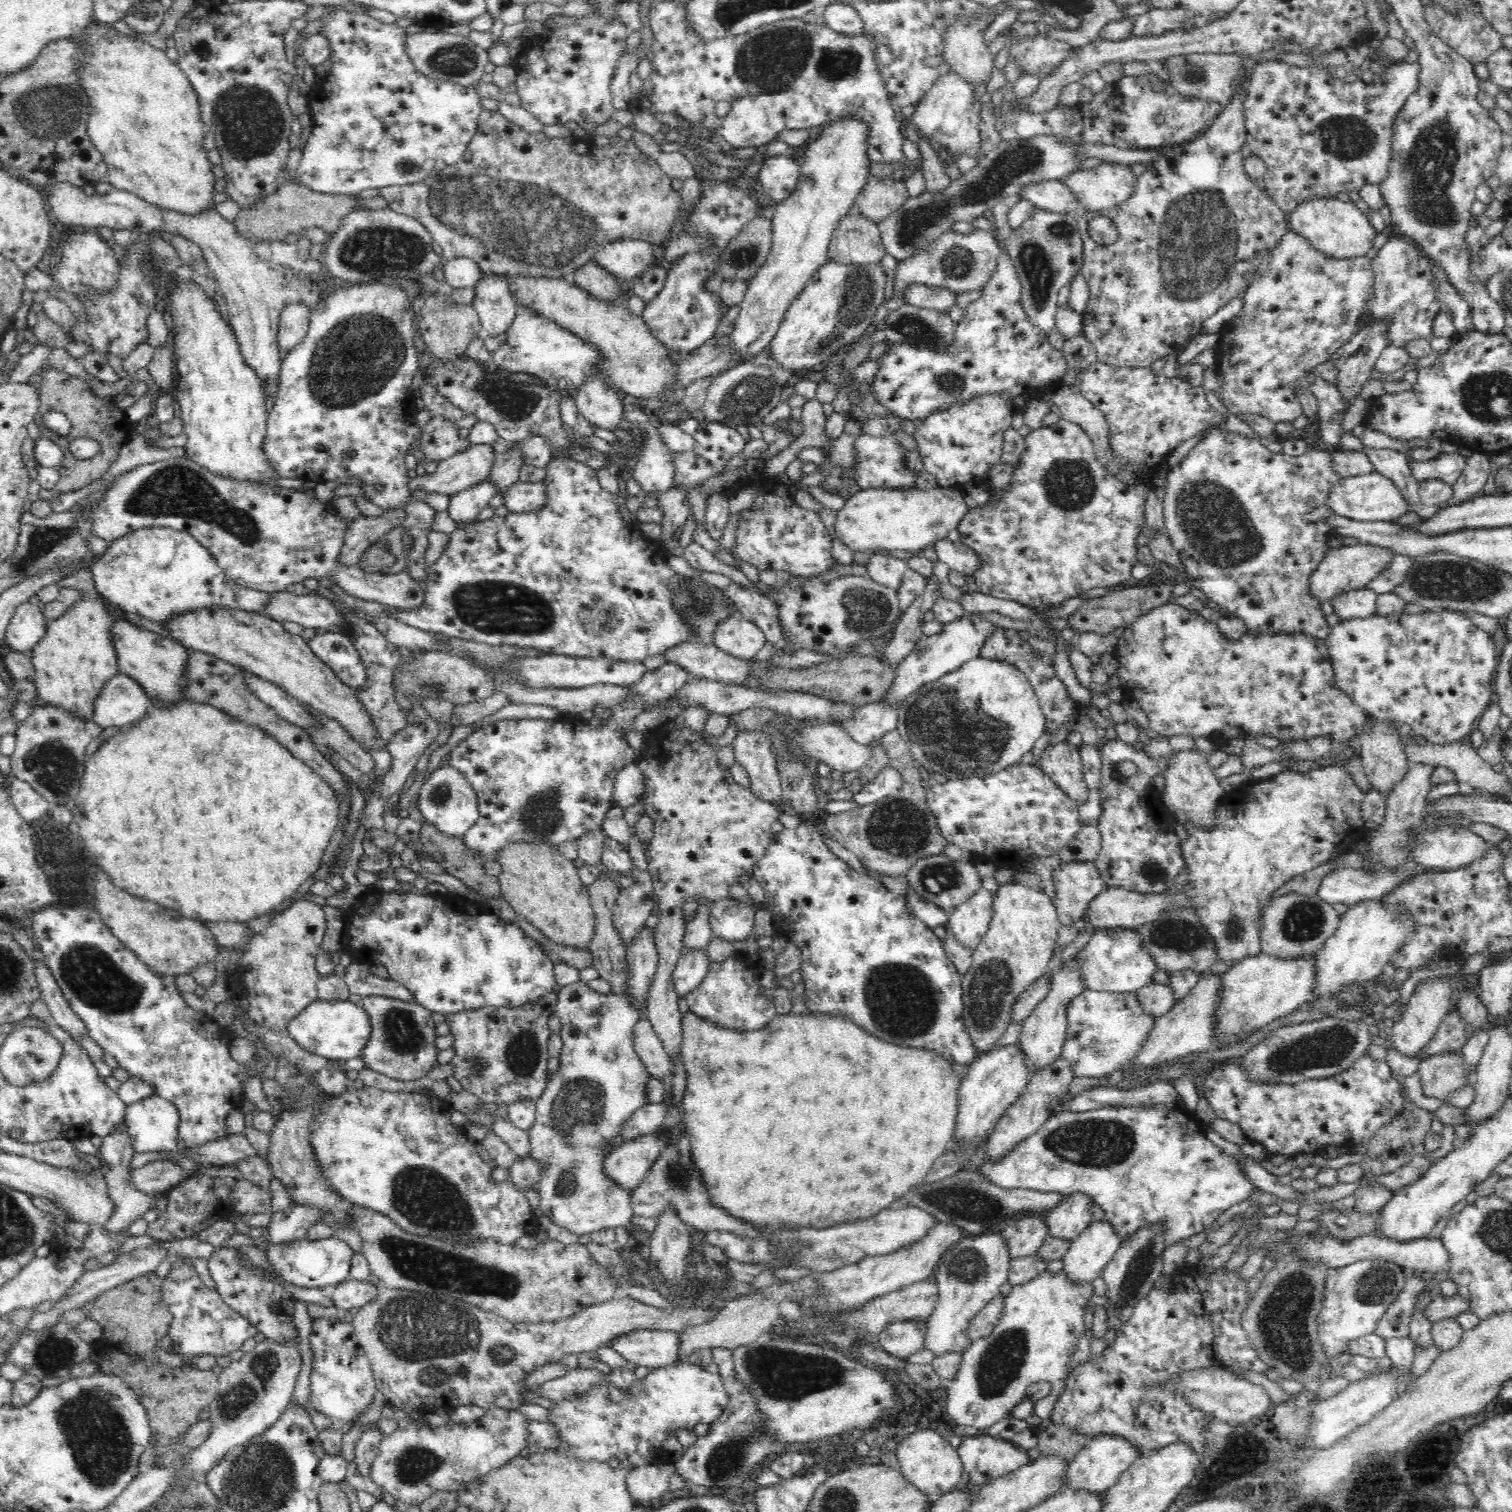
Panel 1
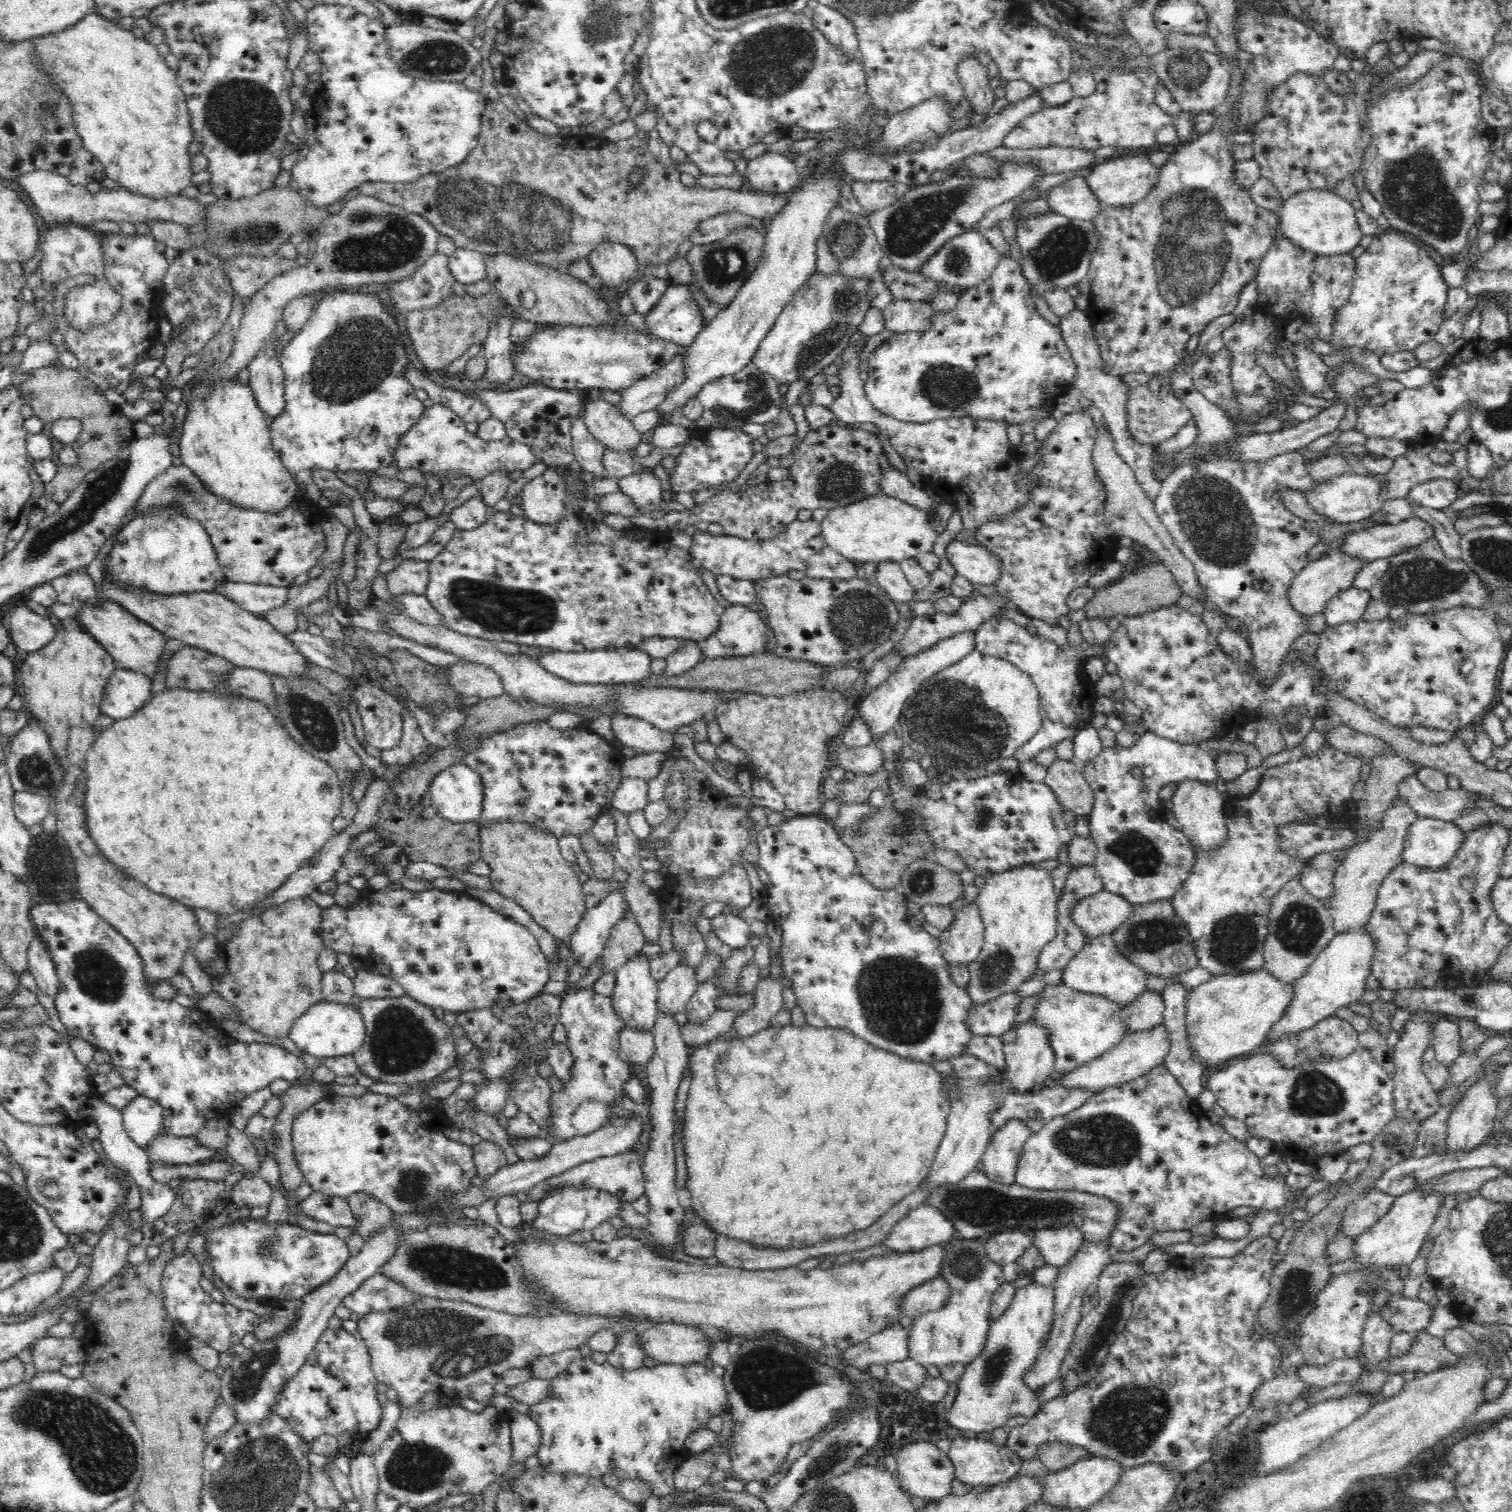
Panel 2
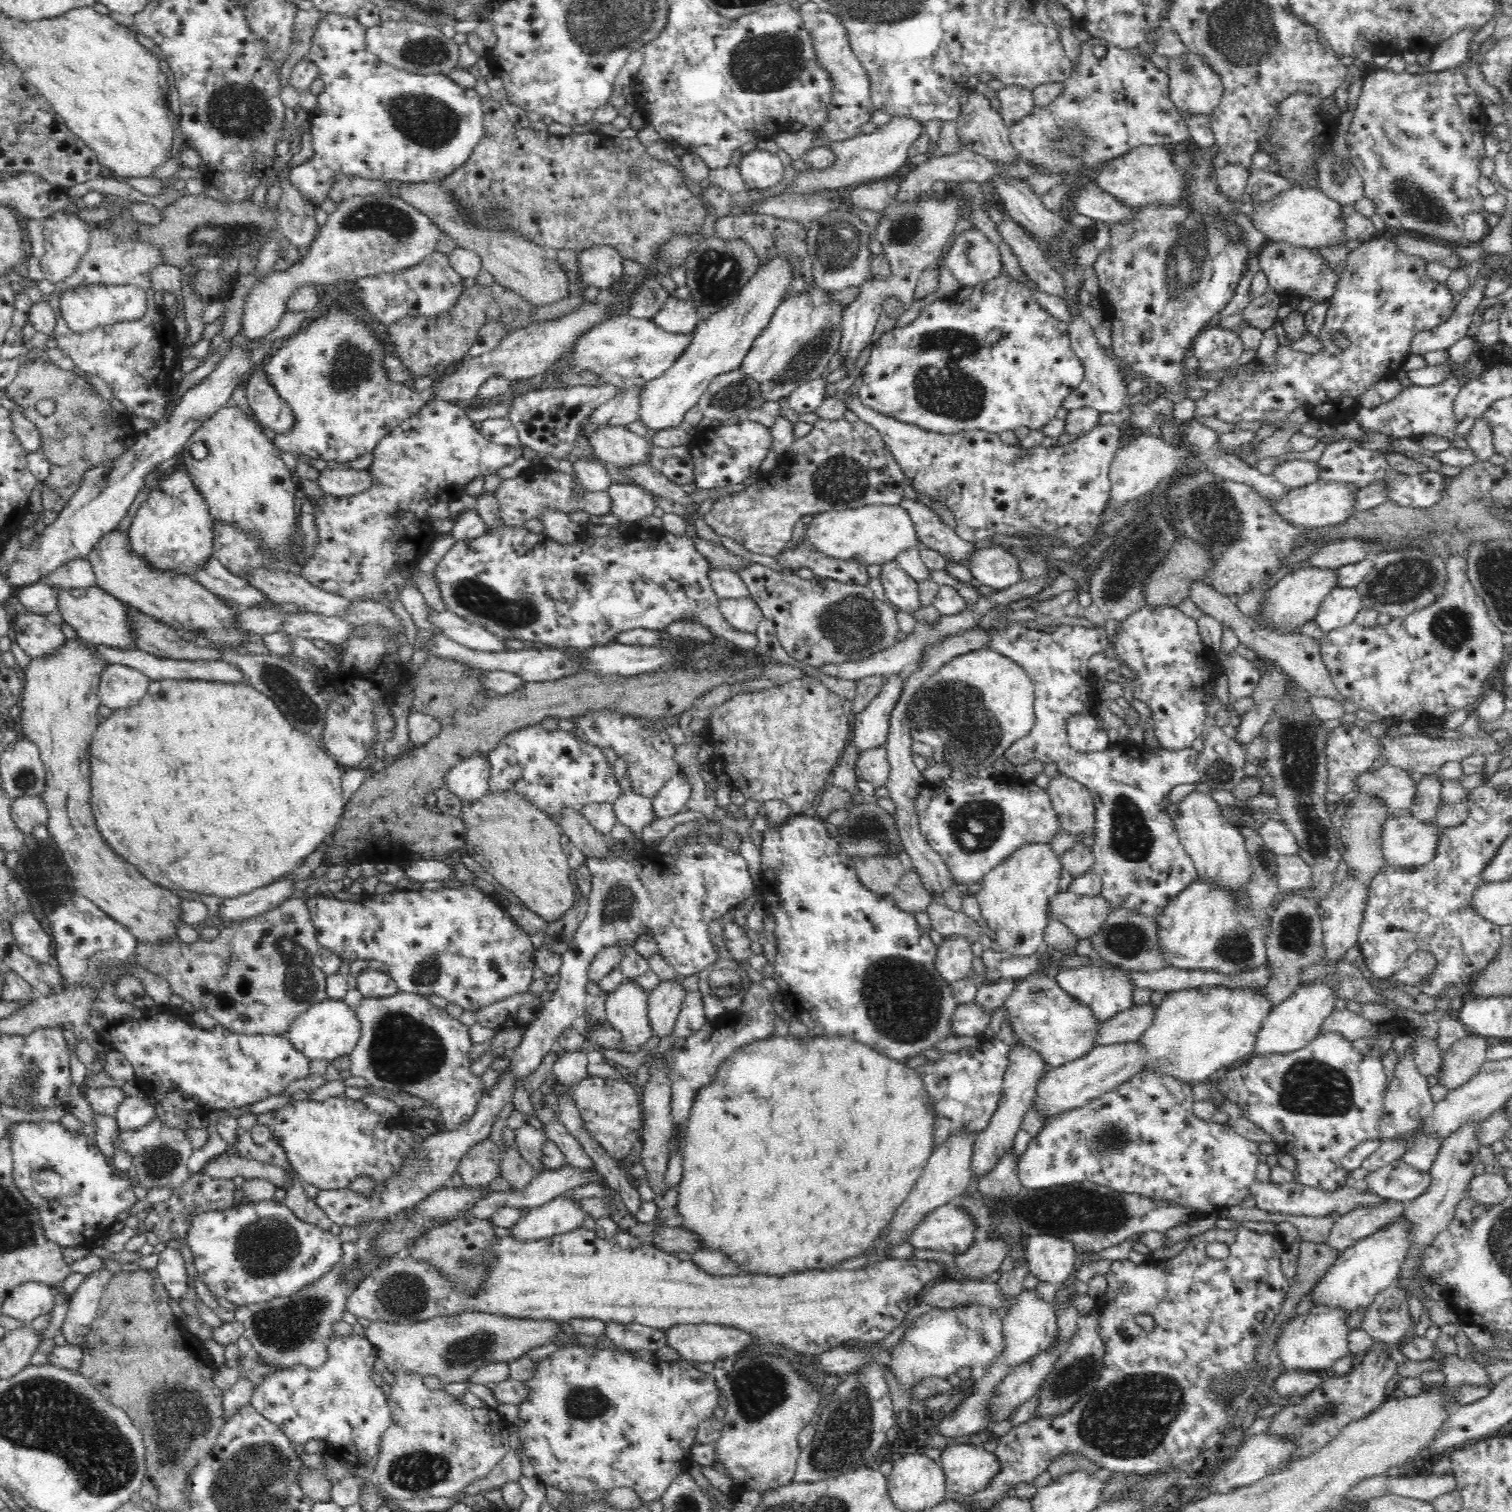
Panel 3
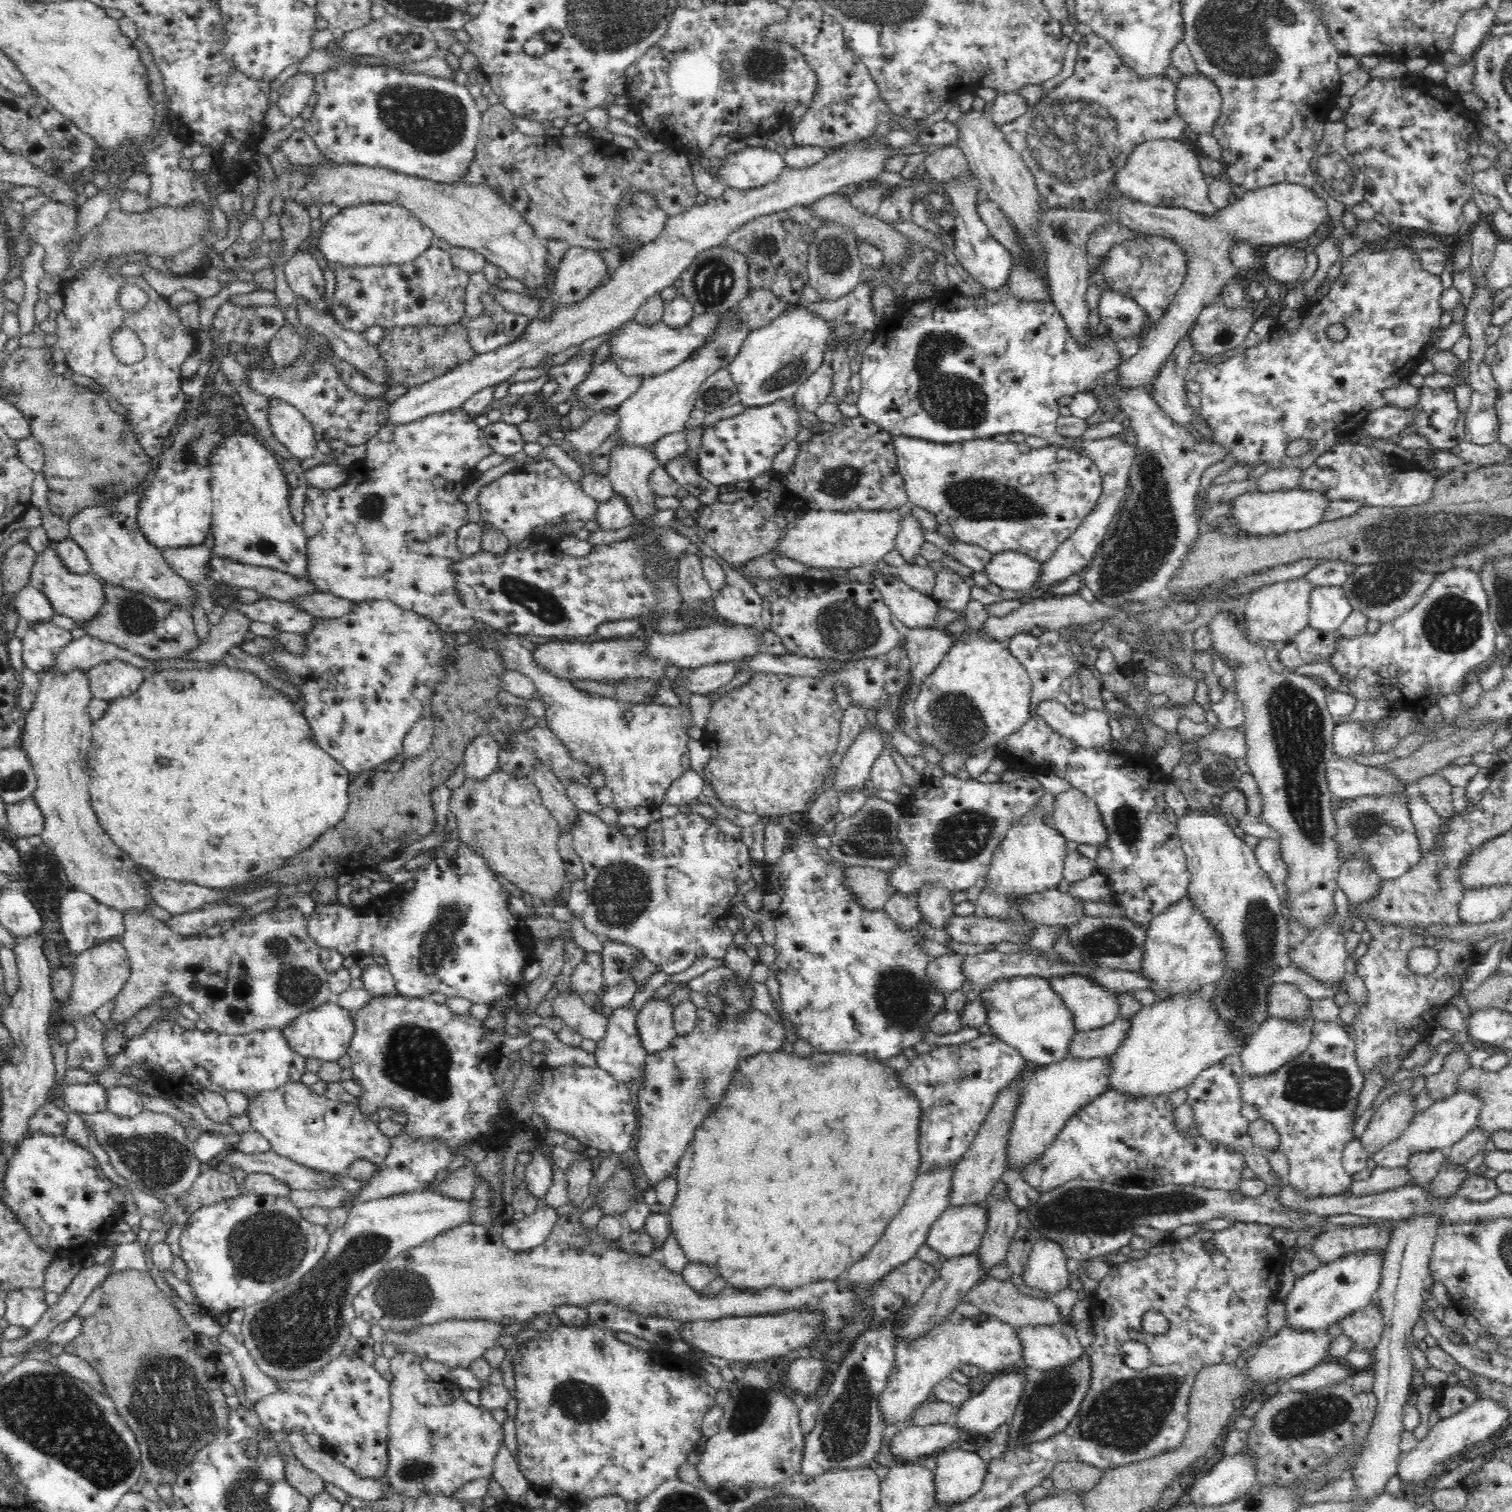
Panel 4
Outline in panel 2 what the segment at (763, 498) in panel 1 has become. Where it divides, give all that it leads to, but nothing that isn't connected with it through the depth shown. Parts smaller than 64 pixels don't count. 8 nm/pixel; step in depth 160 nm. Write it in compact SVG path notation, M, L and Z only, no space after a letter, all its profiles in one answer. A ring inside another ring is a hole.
M816 519L794 520L786 535L772 540L744 540L738 536L711 535L696 532L692 536L691 554L708 572L715 575L730 575L737 579L751 580L786 575L789 570L800 570L810 578L826 580L850 580L858 574L857 562L849 561L828 548L823 541L821 522Z

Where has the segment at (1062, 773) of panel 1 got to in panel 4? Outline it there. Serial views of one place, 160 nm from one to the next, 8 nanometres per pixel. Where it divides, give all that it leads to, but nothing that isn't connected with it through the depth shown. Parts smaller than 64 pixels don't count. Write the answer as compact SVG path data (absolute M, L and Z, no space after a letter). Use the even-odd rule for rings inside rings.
M1074 787L1055 798L1053 822L1064 837L1099 849L1107 842L1108 833L1096 803Z

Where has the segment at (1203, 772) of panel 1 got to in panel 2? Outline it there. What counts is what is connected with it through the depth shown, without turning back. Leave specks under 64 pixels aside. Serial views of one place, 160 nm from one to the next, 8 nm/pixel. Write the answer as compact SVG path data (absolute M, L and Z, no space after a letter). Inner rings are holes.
M1180 782L1171 798L1170 806L1180 823L1182 832L1190 841L1194 852L1212 853L1224 848L1228 842L1228 821L1224 816L1224 804L1227 799L1227 790L1224 787L1206 786L1204 782Z

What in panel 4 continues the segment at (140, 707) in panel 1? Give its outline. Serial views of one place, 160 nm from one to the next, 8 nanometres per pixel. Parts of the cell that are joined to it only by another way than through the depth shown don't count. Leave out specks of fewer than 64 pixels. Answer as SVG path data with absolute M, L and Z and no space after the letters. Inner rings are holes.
M124 659L99 662L85 673L91 695L109 702L132 694L144 680L143 670Z

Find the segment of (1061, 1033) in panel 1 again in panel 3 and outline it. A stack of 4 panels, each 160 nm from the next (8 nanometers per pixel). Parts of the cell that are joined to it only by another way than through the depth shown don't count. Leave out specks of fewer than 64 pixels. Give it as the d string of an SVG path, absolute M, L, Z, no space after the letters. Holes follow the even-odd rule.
M1019 1043L1012 1045L1010 1066L1005 1072L996 1110L993 1112L988 1126L975 1134L974 1137L970 1161L972 1180L978 1180L978 1178L984 1178L986 1174L990 1174L994 1170L994 1166L998 1166L998 1162L1002 1160L1006 1152L1013 1148L1014 1137L1020 1130L1024 1114L1030 1110L1038 1083L1048 1068L1033 1050L1027 1049Z

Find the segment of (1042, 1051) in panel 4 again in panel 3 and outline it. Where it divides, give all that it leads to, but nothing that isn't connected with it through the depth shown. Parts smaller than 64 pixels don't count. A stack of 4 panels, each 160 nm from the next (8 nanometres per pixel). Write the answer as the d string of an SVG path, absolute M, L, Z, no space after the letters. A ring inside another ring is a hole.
M1034 975L1018 981L1003 1003L1015 1042L1033 1050L1049 1068L1085 1055L1094 1047L1097 1028L1102 1024L1094 1020L1086 1006L1062 990L1051 975Z

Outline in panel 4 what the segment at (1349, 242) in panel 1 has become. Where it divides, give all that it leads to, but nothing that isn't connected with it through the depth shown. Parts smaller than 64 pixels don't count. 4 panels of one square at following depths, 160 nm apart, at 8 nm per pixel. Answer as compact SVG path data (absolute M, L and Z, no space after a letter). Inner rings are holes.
M1277 182L1262 188L1248 190L1242 196L1238 197L1238 201L1229 204L1224 208L1218 209L1211 215L1198 213L1187 209L1186 207L1177 206L1152 206L1136 201L1124 195L1115 195L1106 200L1104 209L1110 211L1116 222L1126 225L1146 235L1162 236L1173 241L1182 248L1182 253L1186 257L1186 276L1184 282L1178 290L1178 294L1174 296L1170 306L1166 308L1166 312L1150 326L1150 330L1143 336L1139 344L1139 350L1134 356L1130 356L1125 362L1121 362L1117 366L1118 380L1114 382L1114 387L1118 391L1130 391L1131 389L1147 389L1150 390L1158 370L1166 362L1168 356L1171 355L1174 345L1178 339L1186 332L1192 329L1196 318L1200 316L1202 310L1218 300L1222 293L1222 288L1232 280L1233 277L1241 275L1241 271L1232 263L1230 252L1241 243L1248 243L1252 247L1259 250L1266 249L1271 246L1288 244L1291 242L1300 242L1308 239L1318 228L1328 220L1328 208L1326 201L1320 198L1312 189L1298 183Z

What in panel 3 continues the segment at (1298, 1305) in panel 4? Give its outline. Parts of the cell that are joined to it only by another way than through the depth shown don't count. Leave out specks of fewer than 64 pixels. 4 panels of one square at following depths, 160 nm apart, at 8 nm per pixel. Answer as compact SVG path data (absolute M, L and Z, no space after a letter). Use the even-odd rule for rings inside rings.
M1401 1218L1398 1223L1372 1234L1355 1246L1344 1250L1328 1268L1328 1272L1314 1283L1310 1298L1314 1306L1339 1310L1344 1314L1369 1307L1379 1292L1386 1291L1400 1276L1400 1266L1408 1254L1408 1225Z

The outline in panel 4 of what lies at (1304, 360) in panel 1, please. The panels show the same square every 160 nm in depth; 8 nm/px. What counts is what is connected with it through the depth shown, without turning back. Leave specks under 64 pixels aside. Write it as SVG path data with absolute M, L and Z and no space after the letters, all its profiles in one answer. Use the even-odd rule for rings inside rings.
M1288 244L1271 246L1265 249L1263 263L1271 280L1294 283L1306 269L1307 253L1306 249L1296 249Z

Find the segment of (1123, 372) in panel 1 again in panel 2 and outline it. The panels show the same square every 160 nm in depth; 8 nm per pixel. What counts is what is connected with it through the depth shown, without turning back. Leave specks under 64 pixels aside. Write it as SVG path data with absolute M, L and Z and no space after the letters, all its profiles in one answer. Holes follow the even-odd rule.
M1126 373L1122 375L1123 382L1131 388L1128 399L1128 427L1138 442L1158 445L1160 442L1176 435L1184 423L1193 416L1191 410L1176 398L1176 393L1170 390L1168 384L1162 386L1157 393L1150 391L1149 380L1152 376L1146 373Z

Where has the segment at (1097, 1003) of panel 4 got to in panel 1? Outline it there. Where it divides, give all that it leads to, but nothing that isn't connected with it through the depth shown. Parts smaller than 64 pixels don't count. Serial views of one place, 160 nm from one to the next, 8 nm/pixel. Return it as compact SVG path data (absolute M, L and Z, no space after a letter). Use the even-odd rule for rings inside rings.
M1102 929L1094 931L1087 945L1072 959L1086 989L1111 993L1135 993L1153 982L1156 965L1142 948L1135 929Z

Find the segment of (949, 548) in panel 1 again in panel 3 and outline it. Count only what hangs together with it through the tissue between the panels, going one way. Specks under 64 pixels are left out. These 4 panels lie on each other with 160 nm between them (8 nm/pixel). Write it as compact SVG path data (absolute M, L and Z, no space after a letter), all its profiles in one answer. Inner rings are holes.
M1002 546L976 550L966 567L974 578L996 591L1018 584L1024 576L1020 569L1020 559Z

